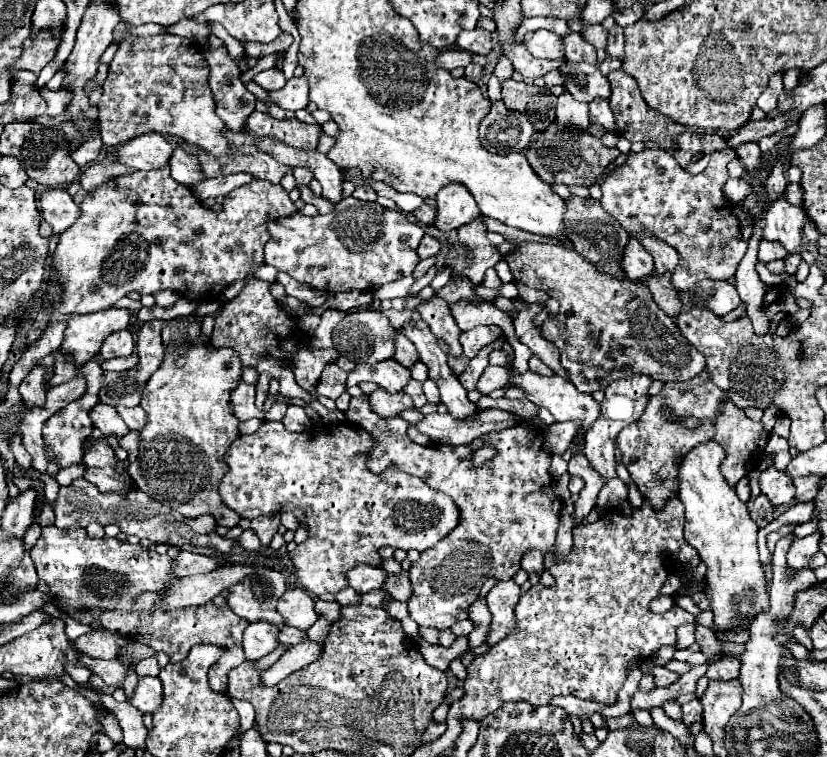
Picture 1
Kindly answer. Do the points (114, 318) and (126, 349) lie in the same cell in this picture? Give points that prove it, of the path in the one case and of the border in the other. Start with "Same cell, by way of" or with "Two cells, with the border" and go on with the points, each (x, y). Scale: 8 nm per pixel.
Two cells, with the border (99, 356), (100, 349), (108, 335), (119, 330), (129, 329)

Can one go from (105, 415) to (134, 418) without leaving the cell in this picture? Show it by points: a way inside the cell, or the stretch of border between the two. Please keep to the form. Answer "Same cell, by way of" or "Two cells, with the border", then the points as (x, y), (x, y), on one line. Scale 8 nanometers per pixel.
Two cells, with the border (117, 408), (120, 417), (122, 417), (124, 423), (126, 423), (126, 425), (131, 430)

